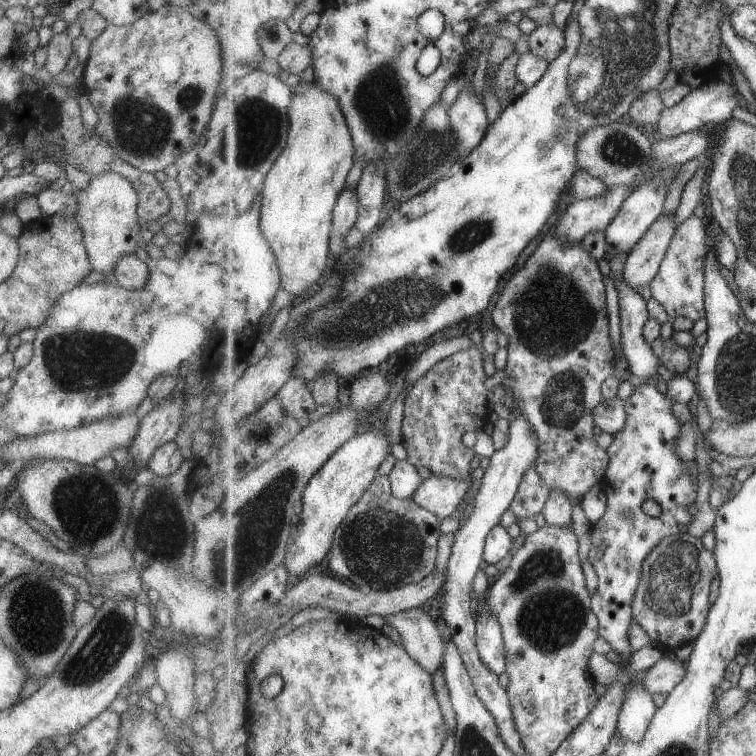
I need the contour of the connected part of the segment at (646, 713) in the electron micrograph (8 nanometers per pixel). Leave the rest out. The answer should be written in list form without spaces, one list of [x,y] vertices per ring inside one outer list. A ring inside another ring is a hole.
[[[643,686],[627,692],[617,727],[621,738],[631,742],[640,741],[658,710],[653,696]]]

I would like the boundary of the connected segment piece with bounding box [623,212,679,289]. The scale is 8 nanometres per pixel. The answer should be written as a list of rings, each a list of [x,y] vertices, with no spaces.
[[[661,213],[628,254],[623,279],[634,289],[649,284],[657,276],[679,226],[675,214]]]

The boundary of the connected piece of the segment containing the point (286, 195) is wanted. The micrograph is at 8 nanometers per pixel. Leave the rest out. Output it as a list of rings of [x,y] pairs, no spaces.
[[[315,80],[311,82],[300,81],[299,84],[293,89],[293,98],[288,110],[290,118],[290,131],[288,134],[288,145],[285,147],[283,153],[279,155],[278,161],[271,167],[268,172],[268,176],[265,181],[265,188],[261,196],[262,200],[262,219],[260,222],[261,230],[269,241],[269,244],[275,251],[277,260],[279,261],[281,276],[282,276],[282,287],[291,294],[291,296],[301,296],[305,292],[309,292],[313,288],[313,284],[319,280],[319,276],[325,274],[325,268],[327,268],[327,260],[329,260],[330,252],[330,238],[333,228],[334,219],[334,208],[337,204],[340,194],[348,184],[349,173],[352,172],[352,168],[356,163],[355,153],[356,148],[354,145],[352,130],[349,128],[344,111],[341,108],[338,98],[330,93],[328,90],[321,88]]]

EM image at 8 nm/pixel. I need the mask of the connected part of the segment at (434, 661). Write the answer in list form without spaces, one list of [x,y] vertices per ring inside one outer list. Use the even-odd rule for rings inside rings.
[[[413,607],[387,616],[385,621],[398,631],[405,650],[408,650],[413,660],[419,662],[425,670],[435,674],[444,666],[446,642],[441,638],[437,622],[425,609]]]

